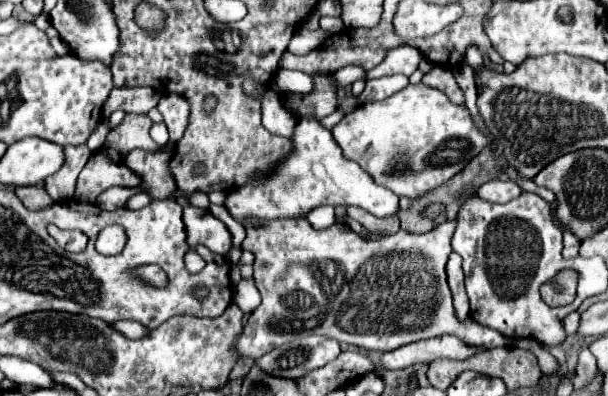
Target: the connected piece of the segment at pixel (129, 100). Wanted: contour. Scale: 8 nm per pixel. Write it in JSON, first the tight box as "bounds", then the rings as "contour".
{"bounds":[103,87,161,117],"contour":[[[133,87],[133,89],[113,89],[103,105],[103,117],[109,117],[115,109],[123,109],[125,113],[147,115],[149,109],[157,107],[161,93],[151,87]]]}

